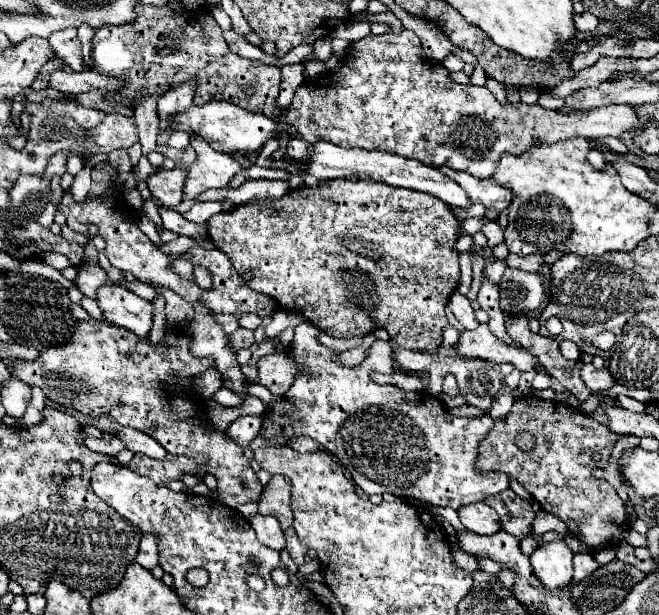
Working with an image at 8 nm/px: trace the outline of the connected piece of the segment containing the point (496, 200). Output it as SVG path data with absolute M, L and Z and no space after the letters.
M444 169L444 173L448 173L448 177L452 177L468 193L468 197L472 197L472 203L484 203L486 207L502 211L514 199L512 191L498 185L494 179L476 179L470 173L456 173L452 169Z

